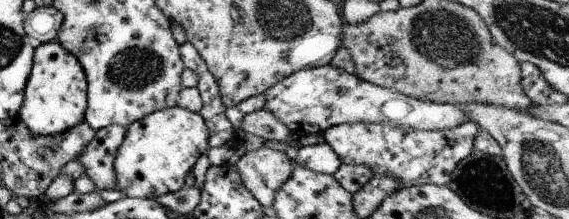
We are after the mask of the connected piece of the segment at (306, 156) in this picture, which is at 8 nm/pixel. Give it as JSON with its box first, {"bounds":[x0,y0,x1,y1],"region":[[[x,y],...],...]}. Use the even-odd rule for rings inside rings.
{"bounds":[292,142,341,175],"region":[[[325,142],[300,146],[293,153],[292,160],[313,173],[322,173],[325,175],[333,175],[334,171],[341,163],[334,151]]]}

